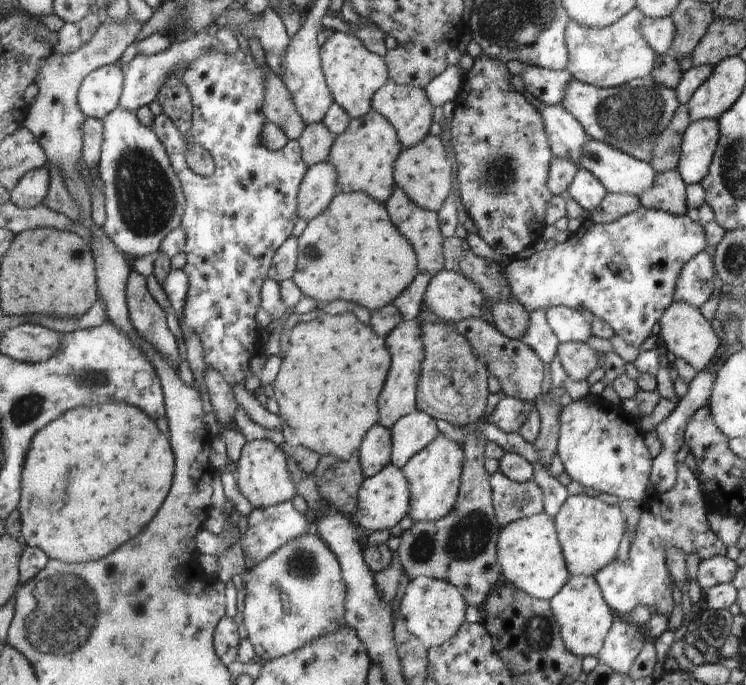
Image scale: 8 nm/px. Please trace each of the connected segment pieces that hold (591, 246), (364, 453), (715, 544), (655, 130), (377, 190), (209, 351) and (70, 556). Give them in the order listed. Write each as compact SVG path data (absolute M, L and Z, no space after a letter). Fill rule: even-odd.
M644 208L626 214L606 224L596 224L589 216L583 217L579 229L569 233L568 238L552 249L534 252L524 259L512 258L504 268L512 295L526 306L529 312L536 308L568 306L580 312L590 310L596 320L605 320L615 334L630 346L640 350L650 336L654 324L659 322L664 311L675 302L675 288L683 268L706 248L704 226L688 216L676 216L660 209Z
M376 423L367 432L367 436L358 450L360 460L363 462L364 476L378 475L387 464L391 463L392 445L392 432L386 426Z
M686 462L678 463L674 486L668 488L668 492L646 497L641 509L628 559L621 561L617 557L612 560L612 563L594 576L594 580L598 581L600 588L604 588L603 596L608 596L608 604L616 608L618 617L629 617L635 607L644 604L651 615L657 613L669 619L674 610L674 581L667 568L667 551L676 548L682 550L684 556L693 552L698 554L701 561L726 555L727 546L708 524L705 493L701 490L695 469Z
M710 64L691 67L683 72L683 78L675 89L666 88L650 76L634 79L614 88L598 88L573 78L562 106L580 121L589 138L605 142L632 158L649 163L652 160L652 146L663 129L670 124L678 105L687 104L712 72L714 67Z
M373 110L362 118L351 119L348 128L335 135L335 144L327 160L336 171L338 190L367 193L384 205L394 190L393 166L402 150L400 141L392 124L379 112Z
M241 49L234 54L222 50L206 52L206 56L200 56L194 60L194 64L190 64L183 76L195 101L191 135L184 136L172 117L166 114L155 116L152 126L160 140L167 145L187 196L182 227L188 236L185 253L189 261L185 272L191 276L191 291L184 322L179 320L179 324L182 331L188 325L202 338L207 365L221 372L229 385L244 385L252 352L257 354L258 324L254 316L260 310L260 287L268 279L274 253L286 242L298 220L296 198L299 198L299 187L302 186L302 178L306 178L308 168L299 141L290 140L284 148L276 151L268 150L262 144L262 128L267 123L264 104L268 72L264 72L263 65L254 64L254 59L250 52L244 54ZM192 142L200 144L212 154L216 163L216 172L212 176L201 176L192 170L188 163Z
M111 402L102 406L80 406L72 412L66 412L60 420L55 420L40 431L32 441L31 451L27 458L27 464L23 472L23 499L21 513L23 516L23 537L26 544L40 547L52 559L67 563L90 563L106 559L108 554L116 552L128 541L142 534L144 529L155 520L156 514L164 506L166 498L171 495L177 470L176 451L172 441L160 430L154 420L143 408L138 408L125 402ZM62 520L68 520L68 524L60 524Z

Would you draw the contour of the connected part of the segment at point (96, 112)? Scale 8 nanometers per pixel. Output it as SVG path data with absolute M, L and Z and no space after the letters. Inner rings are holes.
M112 64L92 72L80 89L80 106L88 117L102 120L121 104L126 76L120 64Z

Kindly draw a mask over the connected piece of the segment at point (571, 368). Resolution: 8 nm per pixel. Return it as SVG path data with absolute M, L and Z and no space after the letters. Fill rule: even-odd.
M559 343L557 355L562 368L572 380L584 380L590 374L590 370L596 366L596 354L586 343Z

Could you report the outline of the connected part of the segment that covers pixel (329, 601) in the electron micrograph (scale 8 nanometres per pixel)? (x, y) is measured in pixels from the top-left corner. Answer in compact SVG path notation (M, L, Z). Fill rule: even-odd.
M306 532L238 577L244 586L246 640L268 662L347 626L347 584L338 557L316 533Z

